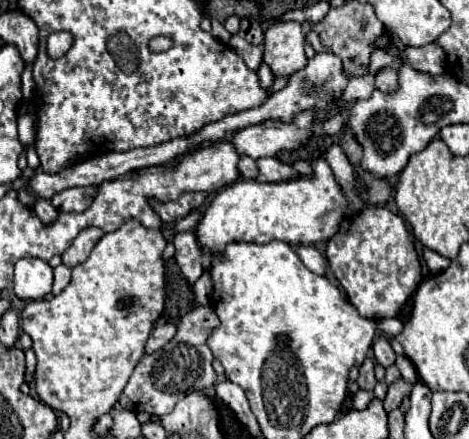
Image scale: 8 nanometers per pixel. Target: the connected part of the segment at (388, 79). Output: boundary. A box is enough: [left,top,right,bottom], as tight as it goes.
[375,67,397,91]

